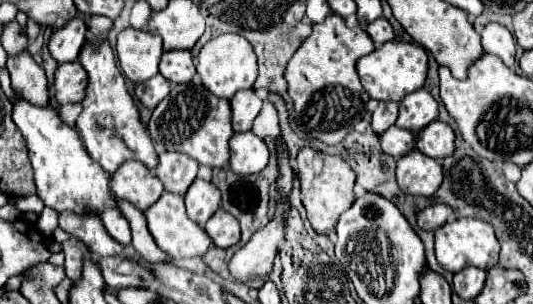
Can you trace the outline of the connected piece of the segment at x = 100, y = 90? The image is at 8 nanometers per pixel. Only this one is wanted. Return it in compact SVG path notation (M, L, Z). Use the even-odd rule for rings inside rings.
M104 39L98 48L89 40L81 51L81 65L89 73L87 97L83 99L83 113L77 117L77 131L81 133L89 155L103 167L107 173L115 173L123 161L135 159L145 163L151 171L157 167L157 151L153 141L139 119L139 109L125 87L125 79L119 73L113 57L113 49L108 39Z

